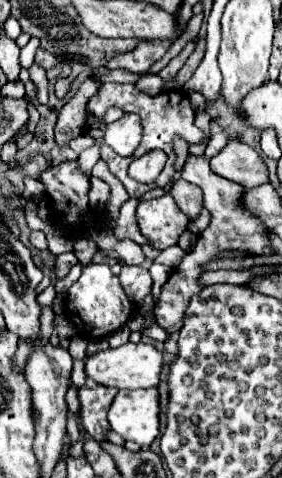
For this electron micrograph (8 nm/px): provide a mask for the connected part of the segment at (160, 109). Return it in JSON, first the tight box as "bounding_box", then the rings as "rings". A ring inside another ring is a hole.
{"bounding_box":[83,82,205,198],"rings":[[[107,82],[107,84],[101,84],[99,92],[87,100],[87,114],[85,114],[83,132],[95,140],[95,144],[99,146],[99,152],[101,152],[101,160],[103,160],[103,162],[109,166],[109,170],[125,184],[125,188],[131,192],[131,198],[141,196],[139,192],[147,192],[147,190],[153,190],[153,188],[163,188],[165,184],[169,184],[169,180],[171,180],[171,176],[173,176],[173,172],[175,172],[175,170],[173,170],[175,154],[173,154],[173,146],[171,146],[171,140],[173,140],[175,134],[183,136],[183,138],[185,138],[187,142],[191,142],[191,144],[205,140],[205,134],[195,126],[195,110],[191,108],[191,102],[189,102],[189,98],[185,96],[185,92],[171,90],[171,92],[161,92],[161,94],[157,94],[157,96],[149,96],[149,94],[137,90],[133,84],[131,84],[131,86],[121,86],[121,84],[109,84],[109,82]],[[113,106],[115,106],[115,108],[121,108],[121,110],[125,110],[125,112],[135,112],[135,114],[139,114],[139,118],[141,118],[141,122],[143,122],[143,124],[141,124],[141,126],[143,126],[141,144],[139,144],[139,148],[137,148],[131,156],[119,156],[111,146],[107,146],[107,144],[103,142],[103,136],[105,136],[105,120],[103,120],[103,116],[105,116],[105,112],[107,112],[109,108],[113,108]],[[155,148],[163,150],[163,152],[169,156],[169,158],[167,158],[167,164],[165,164],[165,168],[163,168],[163,172],[159,174],[159,178],[151,184],[142,184],[130,179],[129,176],[127,176],[129,164],[131,164],[135,158],[139,158],[141,154],[145,154],[145,152],[149,152],[149,150],[155,150]]]}

